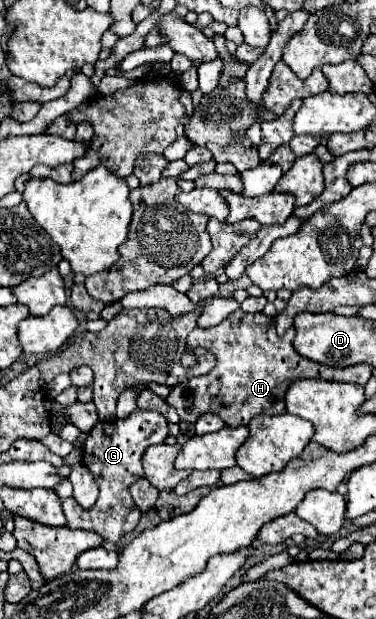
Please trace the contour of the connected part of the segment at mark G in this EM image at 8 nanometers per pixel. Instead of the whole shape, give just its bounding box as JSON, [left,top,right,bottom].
[63,411,169,543]

